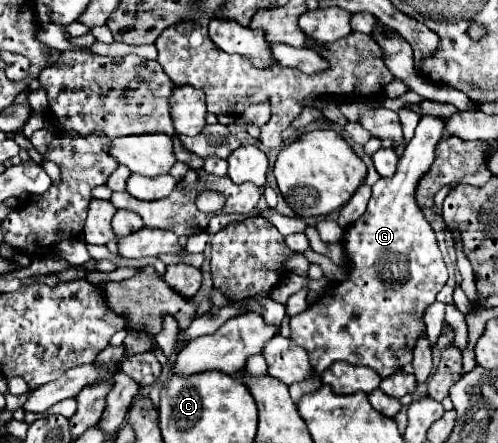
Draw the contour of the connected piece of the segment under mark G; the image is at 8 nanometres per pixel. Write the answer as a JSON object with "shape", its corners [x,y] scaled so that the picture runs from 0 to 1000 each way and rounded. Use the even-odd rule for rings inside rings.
{"shape":[[[849,260],[837,291],[833,291],[833,305],[829,314],[817,323],[813,332],[813,345],[809,354],[801,359],[801,372],[797,372],[797,391],[785,400],[785,404],[761,404],[745,427],[745,449],[741,449],[741,463],[737,463],[737,476],[709,503],[701,508],[701,517],[693,521],[693,535],[689,535],[689,549],[693,549],[693,562],[697,562],[697,598],[705,607],[701,612],[701,625],[693,634],[685,634],[681,643],[669,643],[661,657],[657,657],[657,670],[665,679],[641,679],[641,693],[645,698],[612,698],[608,707],[584,716],[584,765],[620,792],[620,806],[624,806],[624,824],[637,842],[649,842],[653,833],[661,833],[661,824],[677,819],[677,815],[693,815],[693,819],[705,819],[705,824],[729,824],[729,828],[745,828],[753,833],[765,851],[777,851],[777,847],[789,847],[797,842],[813,819],[825,819],[825,792],[833,783],[833,770],[837,761],[853,747],[853,729],[849,729],[849,702],[857,688],[865,688],[873,679],[873,666],[886,657],[886,648],[898,639],[898,603],[890,594],[890,580],[886,580],[886,567],[878,558],[878,540],[873,540],[873,521],[865,517],[865,508],[853,499],[849,490],[849,476],[841,472],[841,463],[833,458],[833,422],[841,413],[841,404],[861,386],[865,368],[869,368],[869,341],[873,341],[873,327],[878,318],[890,309],[890,296],[894,296],[894,282],[886,282],[886,264],[873,264],[873,260]]]}

